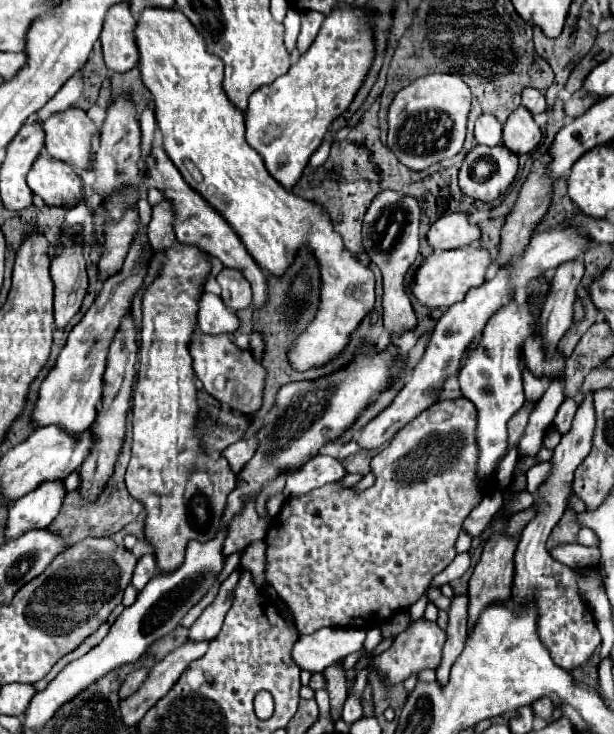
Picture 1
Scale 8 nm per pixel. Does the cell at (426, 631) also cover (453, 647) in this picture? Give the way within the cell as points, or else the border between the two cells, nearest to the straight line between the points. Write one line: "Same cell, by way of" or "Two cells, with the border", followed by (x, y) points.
Two cells, with the border (436, 669), (439, 667), (439, 664), (441, 663), (442, 651), (446, 642), (445, 631)

